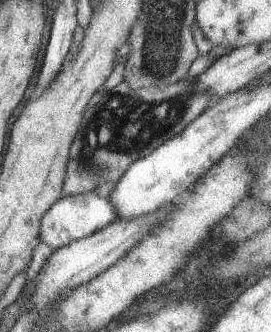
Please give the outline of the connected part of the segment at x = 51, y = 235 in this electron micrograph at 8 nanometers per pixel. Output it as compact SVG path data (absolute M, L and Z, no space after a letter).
M94 192L59 197L43 213L40 220L38 239L47 246L58 249L74 240L89 236L117 218L115 209L109 200L100 198Z

